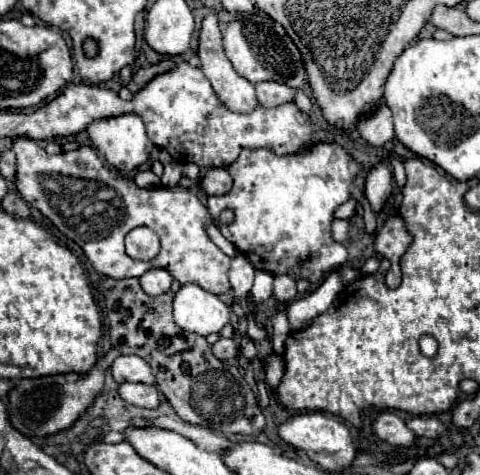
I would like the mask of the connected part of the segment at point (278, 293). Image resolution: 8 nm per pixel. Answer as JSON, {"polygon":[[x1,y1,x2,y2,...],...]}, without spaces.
{"polygon":[[276,275,274,277,274,297,278,303,286,305,296,295,296,281,290,275]]}

